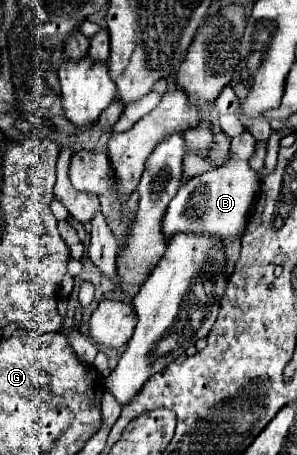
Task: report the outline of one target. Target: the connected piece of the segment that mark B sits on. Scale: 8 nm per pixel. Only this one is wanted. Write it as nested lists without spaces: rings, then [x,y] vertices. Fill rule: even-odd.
[[[245,130],[241,136],[231,138],[231,158],[225,166],[215,168],[207,174],[195,176],[189,182],[183,182],[175,198],[169,202],[165,210],[165,220],[161,220],[161,230],[165,236],[173,236],[177,230],[183,232],[201,232],[209,236],[217,236],[221,240],[227,240],[235,234],[243,234],[249,214],[253,210],[259,182],[255,170],[249,166],[249,158],[255,152],[255,138],[249,130]]]

